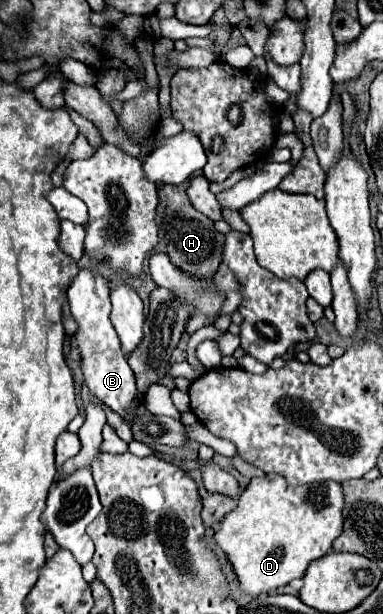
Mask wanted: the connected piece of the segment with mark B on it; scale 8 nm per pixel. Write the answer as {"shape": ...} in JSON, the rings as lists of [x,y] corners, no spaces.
{"shape":[[[81,268],[73,286],[69,286],[67,296],[69,296],[69,304],[71,304],[71,314],[79,324],[75,340],[77,340],[79,352],[81,352],[81,370],[83,370],[87,388],[95,394],[95,398],[99,402],[113,408],[119,416],[133,418],[135,408],[137,408],[137,404],[133,400],[133,398],[137,398],[135,376],[127,364],[127,356],[121,352],[121,344],[115,334],[115,328],[109,322],[111,300],[109,300],[107,278],[101,276],[93,268]]]}

